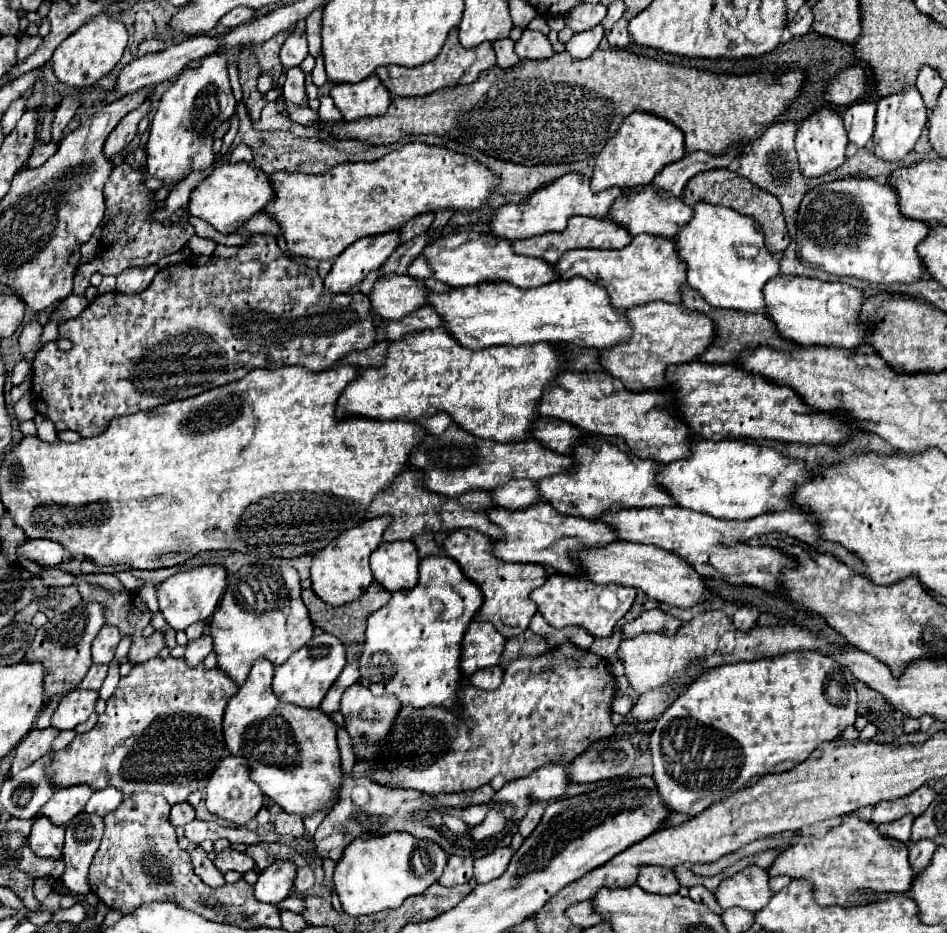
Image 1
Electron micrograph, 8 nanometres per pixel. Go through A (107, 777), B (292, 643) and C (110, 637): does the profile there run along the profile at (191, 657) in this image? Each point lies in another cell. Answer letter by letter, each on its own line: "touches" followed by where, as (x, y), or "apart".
A: touches (188, 663)
B: touches (212, 641)
C: apart

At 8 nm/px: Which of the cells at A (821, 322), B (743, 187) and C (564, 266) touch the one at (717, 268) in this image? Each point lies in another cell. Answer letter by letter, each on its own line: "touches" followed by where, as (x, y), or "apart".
A: touches (763, 292)
B: touches (740, 214)
C: touches (680, 259)

